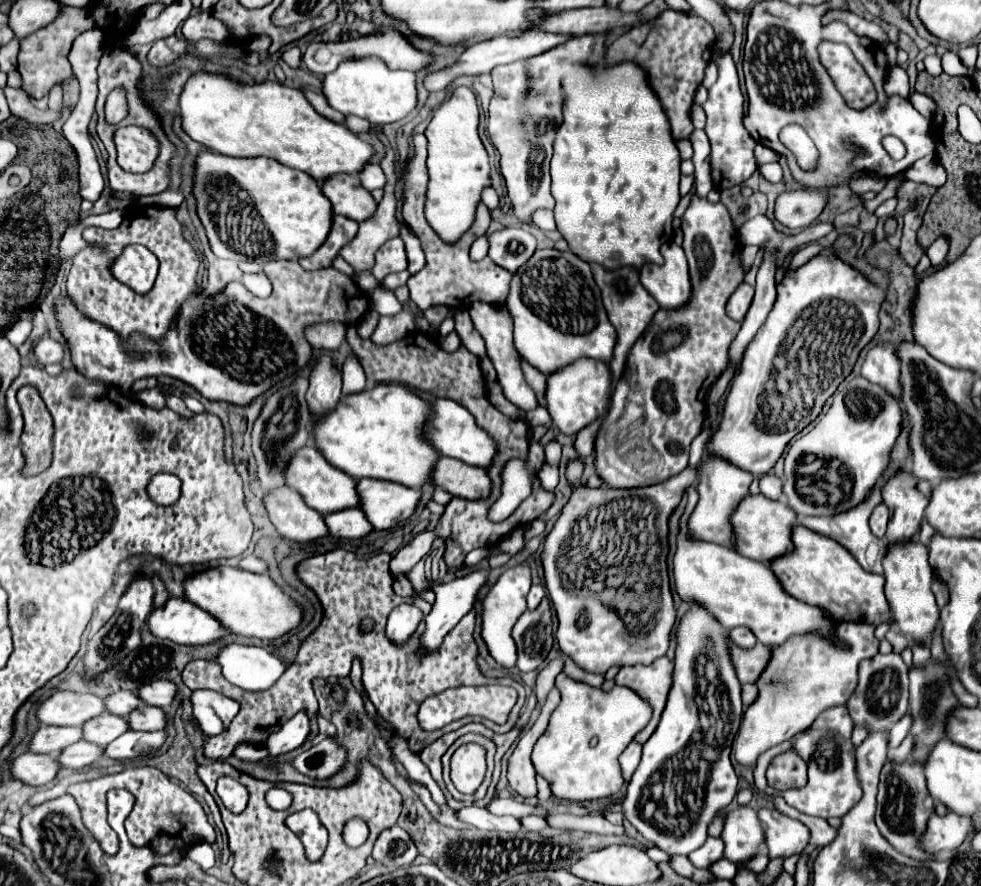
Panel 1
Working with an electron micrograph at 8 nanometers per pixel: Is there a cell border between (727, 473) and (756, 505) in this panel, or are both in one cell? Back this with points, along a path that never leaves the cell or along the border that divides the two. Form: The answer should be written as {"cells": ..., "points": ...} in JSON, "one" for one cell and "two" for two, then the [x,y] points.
{"cells":"two","points":[[734,548],[734,536],[730,517],[735,506],[741,500],[744,500],[745,496],[750,494]]}

